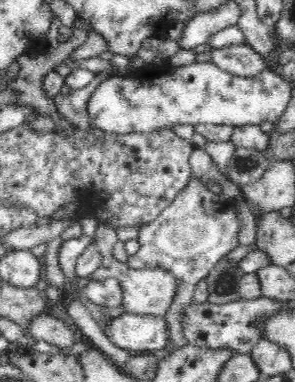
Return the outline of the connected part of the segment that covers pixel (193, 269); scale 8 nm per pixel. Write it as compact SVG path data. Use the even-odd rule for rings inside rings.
M192 175L192 180L189 181L185 190L178 192L171 204L164 208L154 221L140 226L137 237L140 249L129 256L128 266L132 268L158 267L168 270L170 274L176 276L179 285L175 301L165 315L168 330L171 332L171 345L154 353L159 361L188 345L188 340L184 338L184 332L182 332L184 313L194 303L194 292L196 292L198 282L205 279L224 255L228 255L240 244L240 225L242 222L232 200L226 200L222 193L212 192Z

